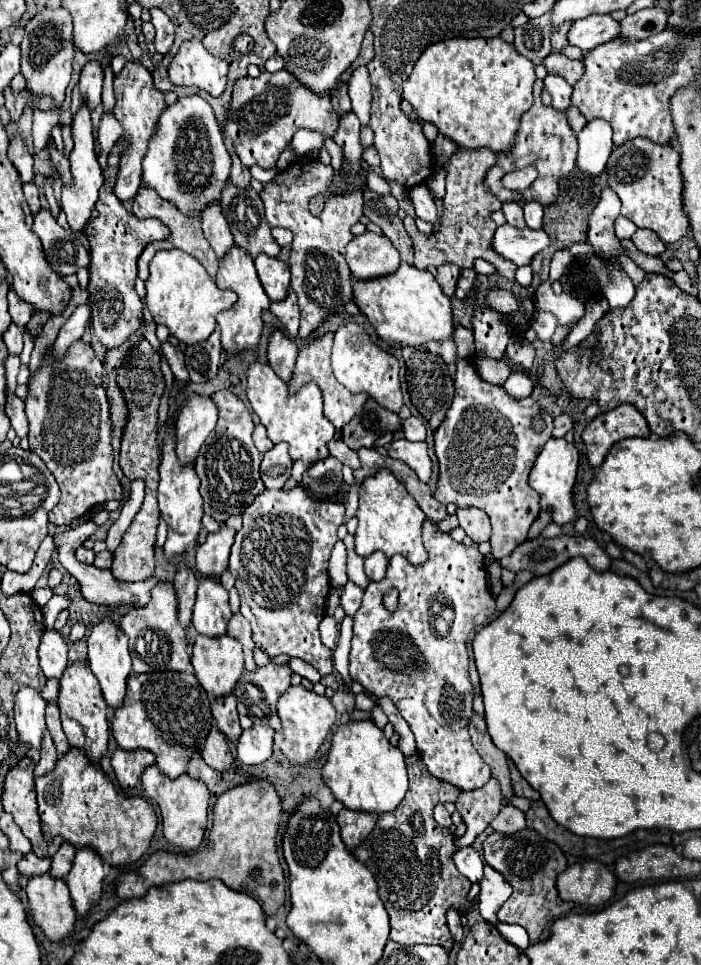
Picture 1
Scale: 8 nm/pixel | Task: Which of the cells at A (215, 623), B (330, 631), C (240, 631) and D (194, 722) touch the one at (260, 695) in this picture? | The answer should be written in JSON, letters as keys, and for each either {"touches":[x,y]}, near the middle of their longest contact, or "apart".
{"A":"apart","B":"apart","C":{"touches":[252,671]},"D":"apart"}

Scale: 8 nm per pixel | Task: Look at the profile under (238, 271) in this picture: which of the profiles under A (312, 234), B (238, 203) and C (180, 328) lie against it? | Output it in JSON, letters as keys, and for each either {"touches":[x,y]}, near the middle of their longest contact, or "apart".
{"A":"apart","B":{"touches":[243,251]},"C":{"touches":[231,305]}}

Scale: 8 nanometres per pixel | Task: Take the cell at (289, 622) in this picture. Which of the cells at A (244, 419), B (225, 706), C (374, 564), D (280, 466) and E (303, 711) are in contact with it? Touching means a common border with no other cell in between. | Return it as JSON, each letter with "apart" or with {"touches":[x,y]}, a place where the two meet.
{"A":{"touches":[252,500]},"B":"apart","C":"apart","D":{"touches":[273,489]},"E":"apart"}

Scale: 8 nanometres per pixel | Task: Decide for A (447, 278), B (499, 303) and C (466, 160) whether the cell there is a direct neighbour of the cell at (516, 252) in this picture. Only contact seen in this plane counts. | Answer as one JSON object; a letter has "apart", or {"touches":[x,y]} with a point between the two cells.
{"A":"apart","B":"apart","C":{"touches":[497,252]}}

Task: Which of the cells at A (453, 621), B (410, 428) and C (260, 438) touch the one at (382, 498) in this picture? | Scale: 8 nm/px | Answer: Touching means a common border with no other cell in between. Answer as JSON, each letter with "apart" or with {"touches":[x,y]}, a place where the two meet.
{"A":{"touches":[423,546]},"B":"apart","C":"apart"}

